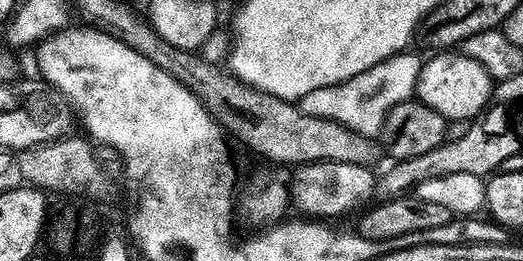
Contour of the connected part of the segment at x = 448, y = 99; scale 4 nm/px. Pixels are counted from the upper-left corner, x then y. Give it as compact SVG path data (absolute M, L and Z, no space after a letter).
M464 54L457 56L437 56L421 69L421 77L417 83L416 99L431 110L435 110L450 122L469 120L473 122L477 116L494 99L495 81L487 69L479 62L473 61Z

